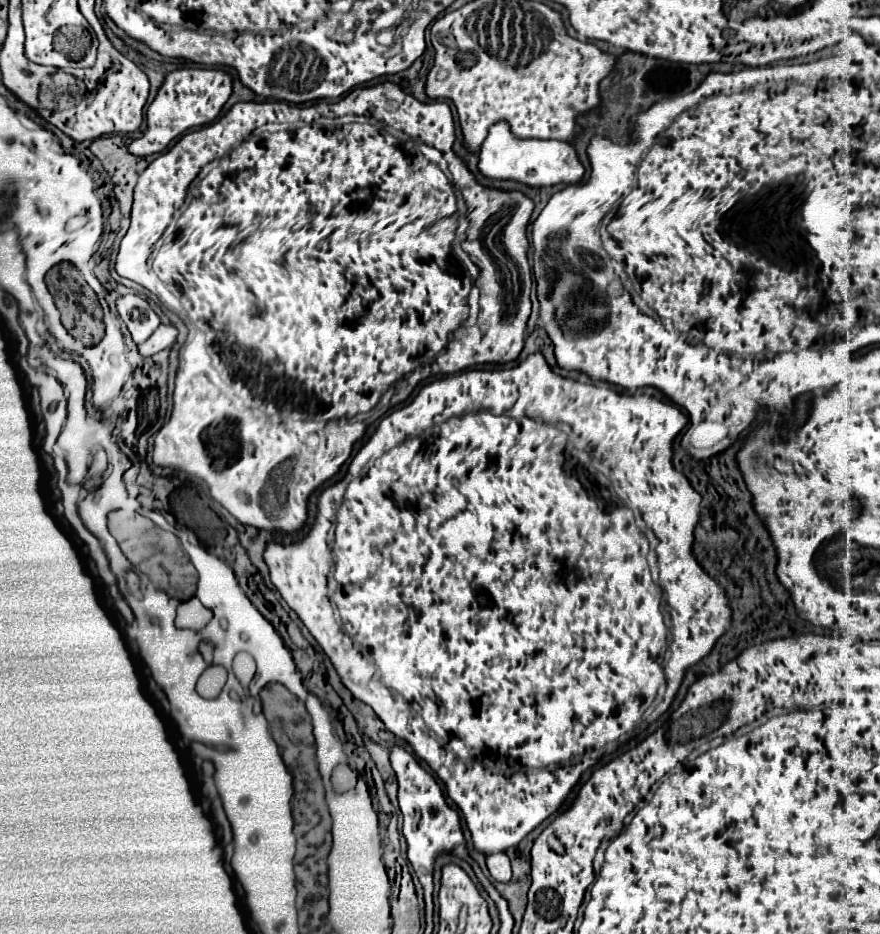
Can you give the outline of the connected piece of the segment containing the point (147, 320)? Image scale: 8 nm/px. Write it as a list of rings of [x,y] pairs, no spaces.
[[[126,294],[122,298],[116,300],[116,308],[122,316],[122,320],[126,322],[132,340],[136,344],[146,342],[146,338],[150,338],[150,334],[154,334],[154,330],[162,324],[160,316],[150,308],[150,304],[136,296],[136,294]]]

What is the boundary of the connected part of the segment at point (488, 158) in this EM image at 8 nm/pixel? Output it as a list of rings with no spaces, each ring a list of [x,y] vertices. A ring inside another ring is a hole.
[[[504,122],[490,128],[490,134],[484,140],[484,154],[480,152],[478,170],[488,180],[514,180],[530,188],[578,184],[584,178],[584,166],[572,144],[562,140],[518,140]]]

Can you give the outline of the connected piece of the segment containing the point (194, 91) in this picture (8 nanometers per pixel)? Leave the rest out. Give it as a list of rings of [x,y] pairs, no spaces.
[[[184,68],[184,70],[170,72],[164,84],[160,86],[156,100],[148,108],[148,114],[146,114],[148,130],[140,140],[134,140],[130,144],[130,152],[140,156],[162,152],[170,144],[170,140],[184,134],[186,130],[210,124],[220,114],[222,106],[230,98],[230,92],[232,92],[232,78],[222,70]]]

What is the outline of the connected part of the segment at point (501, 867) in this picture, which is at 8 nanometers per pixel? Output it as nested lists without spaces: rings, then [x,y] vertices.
[[[504,852],[490,854],[490,856],[486,858],[486,866],[488,866],[490,876],[492,876],[496,882],[508,882],[508,880],[512,878],[510,858],[508,858]]]

